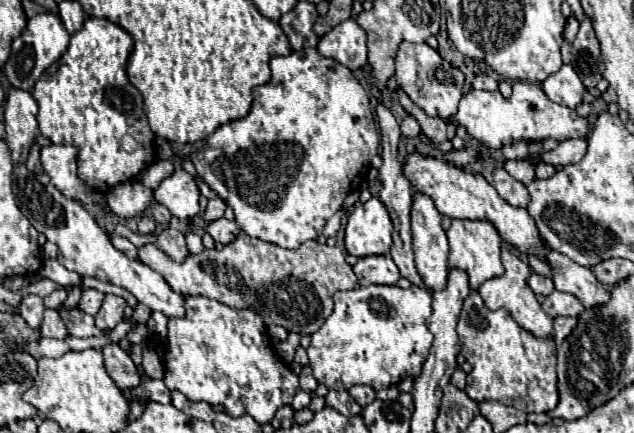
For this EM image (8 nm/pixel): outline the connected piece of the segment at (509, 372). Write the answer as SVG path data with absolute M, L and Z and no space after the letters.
M472 291L458 317L456 333L462 341L462 355L472 363L466 393L470 399L498 401L524 413L546 413L558 405L556 389L556 345L552 339L538 339L524 331L506 309L490 311L482 297Z

